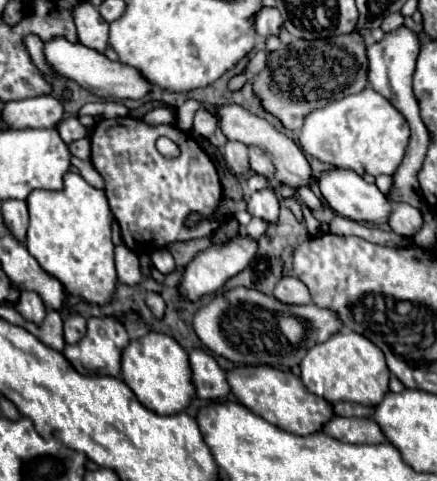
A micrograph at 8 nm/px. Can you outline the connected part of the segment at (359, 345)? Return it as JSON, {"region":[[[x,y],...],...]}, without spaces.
{"region":[[[337,332],[327,342],[309,348],[301,360],[301,380],[309,392],[331,404],[347,400],[377,406],[389,392],[389,368],[383,352],[357,332]]]}

